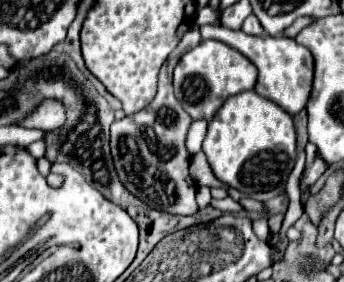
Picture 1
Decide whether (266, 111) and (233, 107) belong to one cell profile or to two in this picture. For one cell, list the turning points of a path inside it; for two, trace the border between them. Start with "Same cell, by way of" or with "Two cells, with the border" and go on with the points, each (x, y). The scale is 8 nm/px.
Same cell, by way of (251, 111)

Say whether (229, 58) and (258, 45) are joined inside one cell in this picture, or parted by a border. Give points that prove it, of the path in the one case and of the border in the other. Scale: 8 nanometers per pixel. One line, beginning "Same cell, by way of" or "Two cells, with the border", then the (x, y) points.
Two cells, with the border (202, 39), (219, 40), (230, 48), (241, 52), (241, 55), (246, 56), (257, 68), (257, 82), (254, 89)

